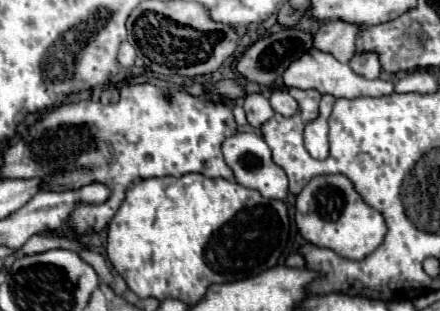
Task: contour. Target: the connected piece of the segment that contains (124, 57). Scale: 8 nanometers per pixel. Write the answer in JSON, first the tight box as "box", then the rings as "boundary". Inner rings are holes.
{"box":[117,41,135,67],"boundary":[[[127,41],[121,43],[117,61],[119,61],[119,65],[123,65],[123,67],[131,67],[131,65],[133,65],[133,61],[135,61],[135,49],[133,49]]]}

